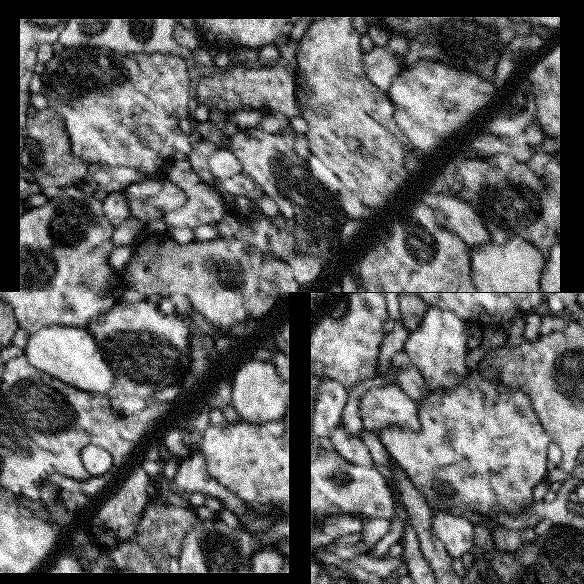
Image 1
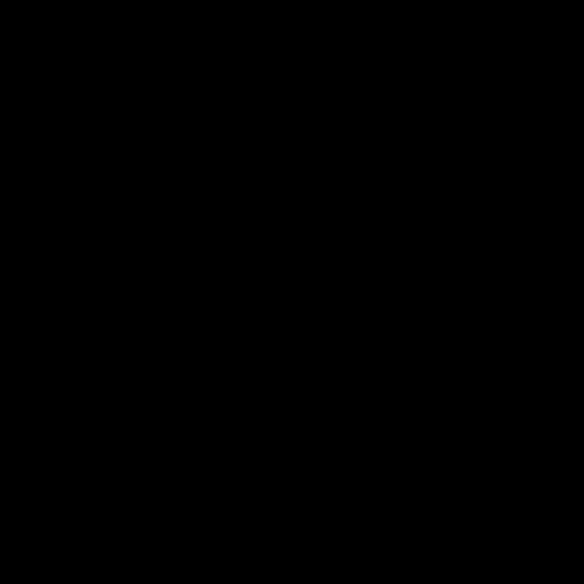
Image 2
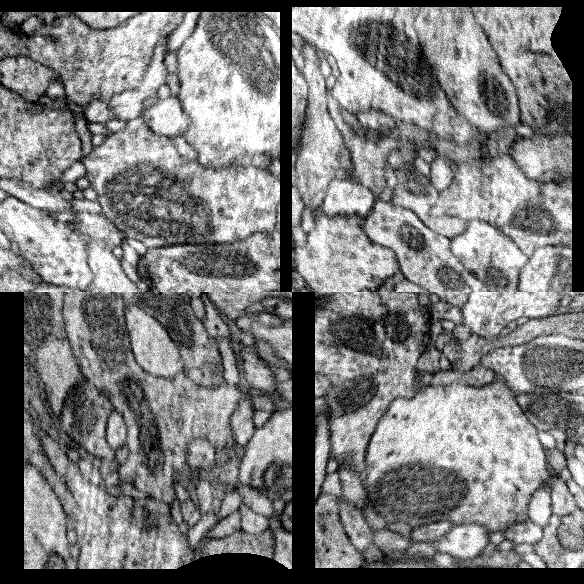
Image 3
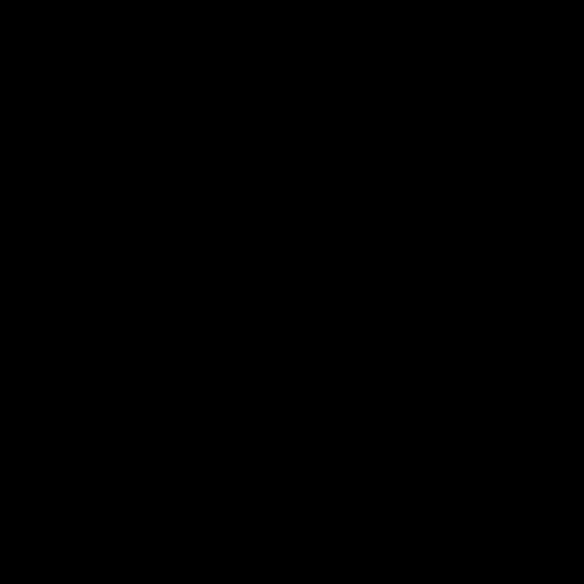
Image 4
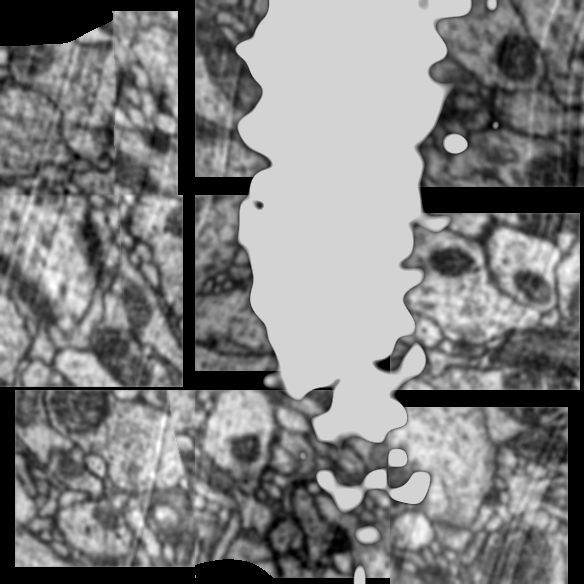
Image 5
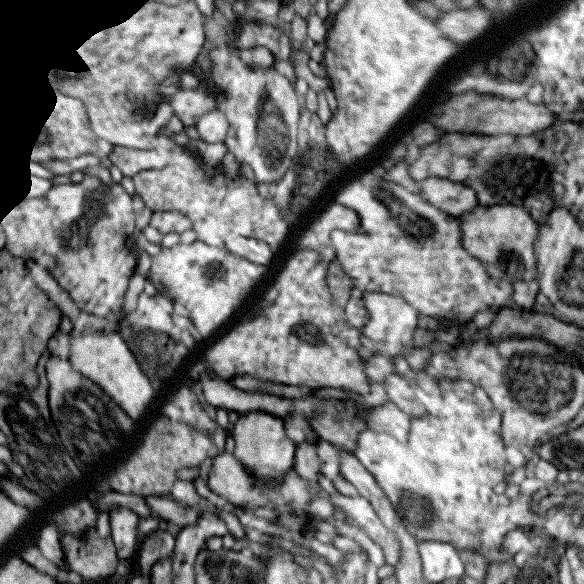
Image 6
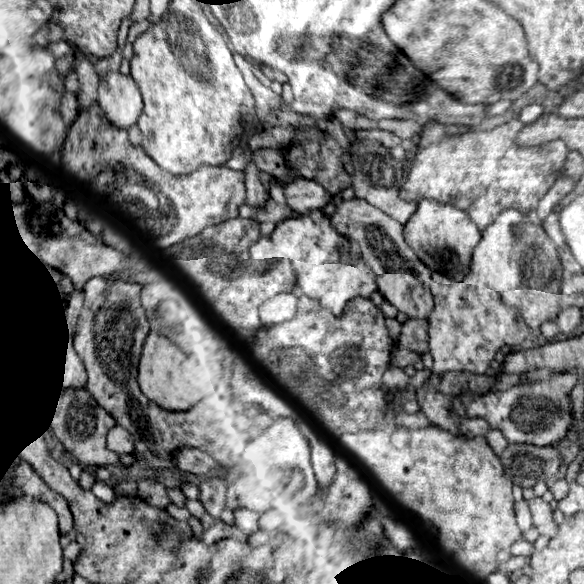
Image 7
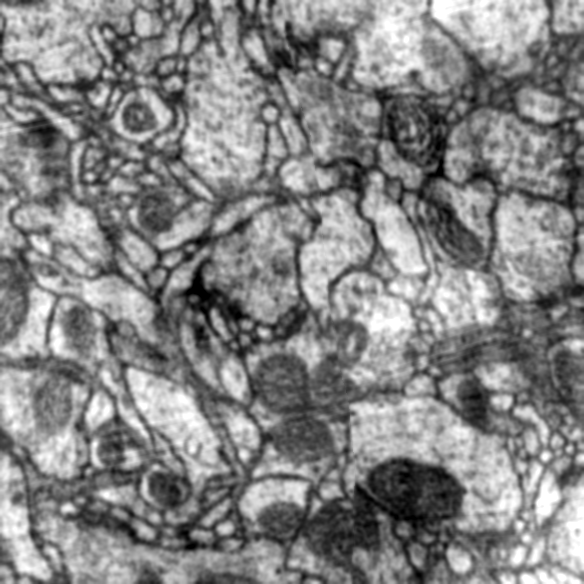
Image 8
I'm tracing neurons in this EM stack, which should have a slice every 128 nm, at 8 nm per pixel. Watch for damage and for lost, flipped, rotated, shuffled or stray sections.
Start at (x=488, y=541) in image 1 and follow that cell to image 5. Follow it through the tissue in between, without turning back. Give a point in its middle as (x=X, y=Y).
(x=457, y=540)

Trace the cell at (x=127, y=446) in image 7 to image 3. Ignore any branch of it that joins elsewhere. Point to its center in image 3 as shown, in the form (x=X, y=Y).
(x=116, y=434)

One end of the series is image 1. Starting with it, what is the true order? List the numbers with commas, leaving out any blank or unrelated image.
1, 6, 5, 3, 7, 8

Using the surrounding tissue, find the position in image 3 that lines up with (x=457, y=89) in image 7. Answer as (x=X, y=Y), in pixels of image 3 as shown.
(x=462, y=95)

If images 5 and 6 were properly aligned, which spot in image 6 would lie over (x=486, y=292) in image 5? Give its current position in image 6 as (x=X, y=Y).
(x=459, y=263)

